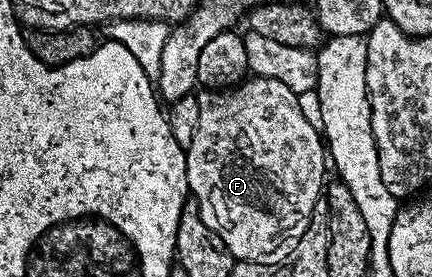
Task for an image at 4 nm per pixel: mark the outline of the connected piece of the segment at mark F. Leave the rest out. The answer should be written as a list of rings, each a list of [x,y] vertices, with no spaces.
[[[257,77],[247,78],[237,87],[229,89],[202,89],[197,92],[198,104],[200,105],[200,121],[196,121],[196,133],[192,137],[190,146],[185,148],[186,152],[186,176],[190,186],[189,194],[193,202],[198,204],[198,211],[202,214],[204,225],[212,229],[224,241],[224,245],[230,250],[231,256],[238,261],[262,261],[267,257],[274,257],[285,243],[293,244],[301,240],[311,230],[310,214],[314,206],[319,206],[320,196],[324,191],[324,178],[322,170],[328,167],[328,155],[324,150],[324,139],[319,128],[310,124],[308,116],[302,112],[298,104],[299,96],[288,85],[280,85],[280,81],[271,79],[259,79]]]

